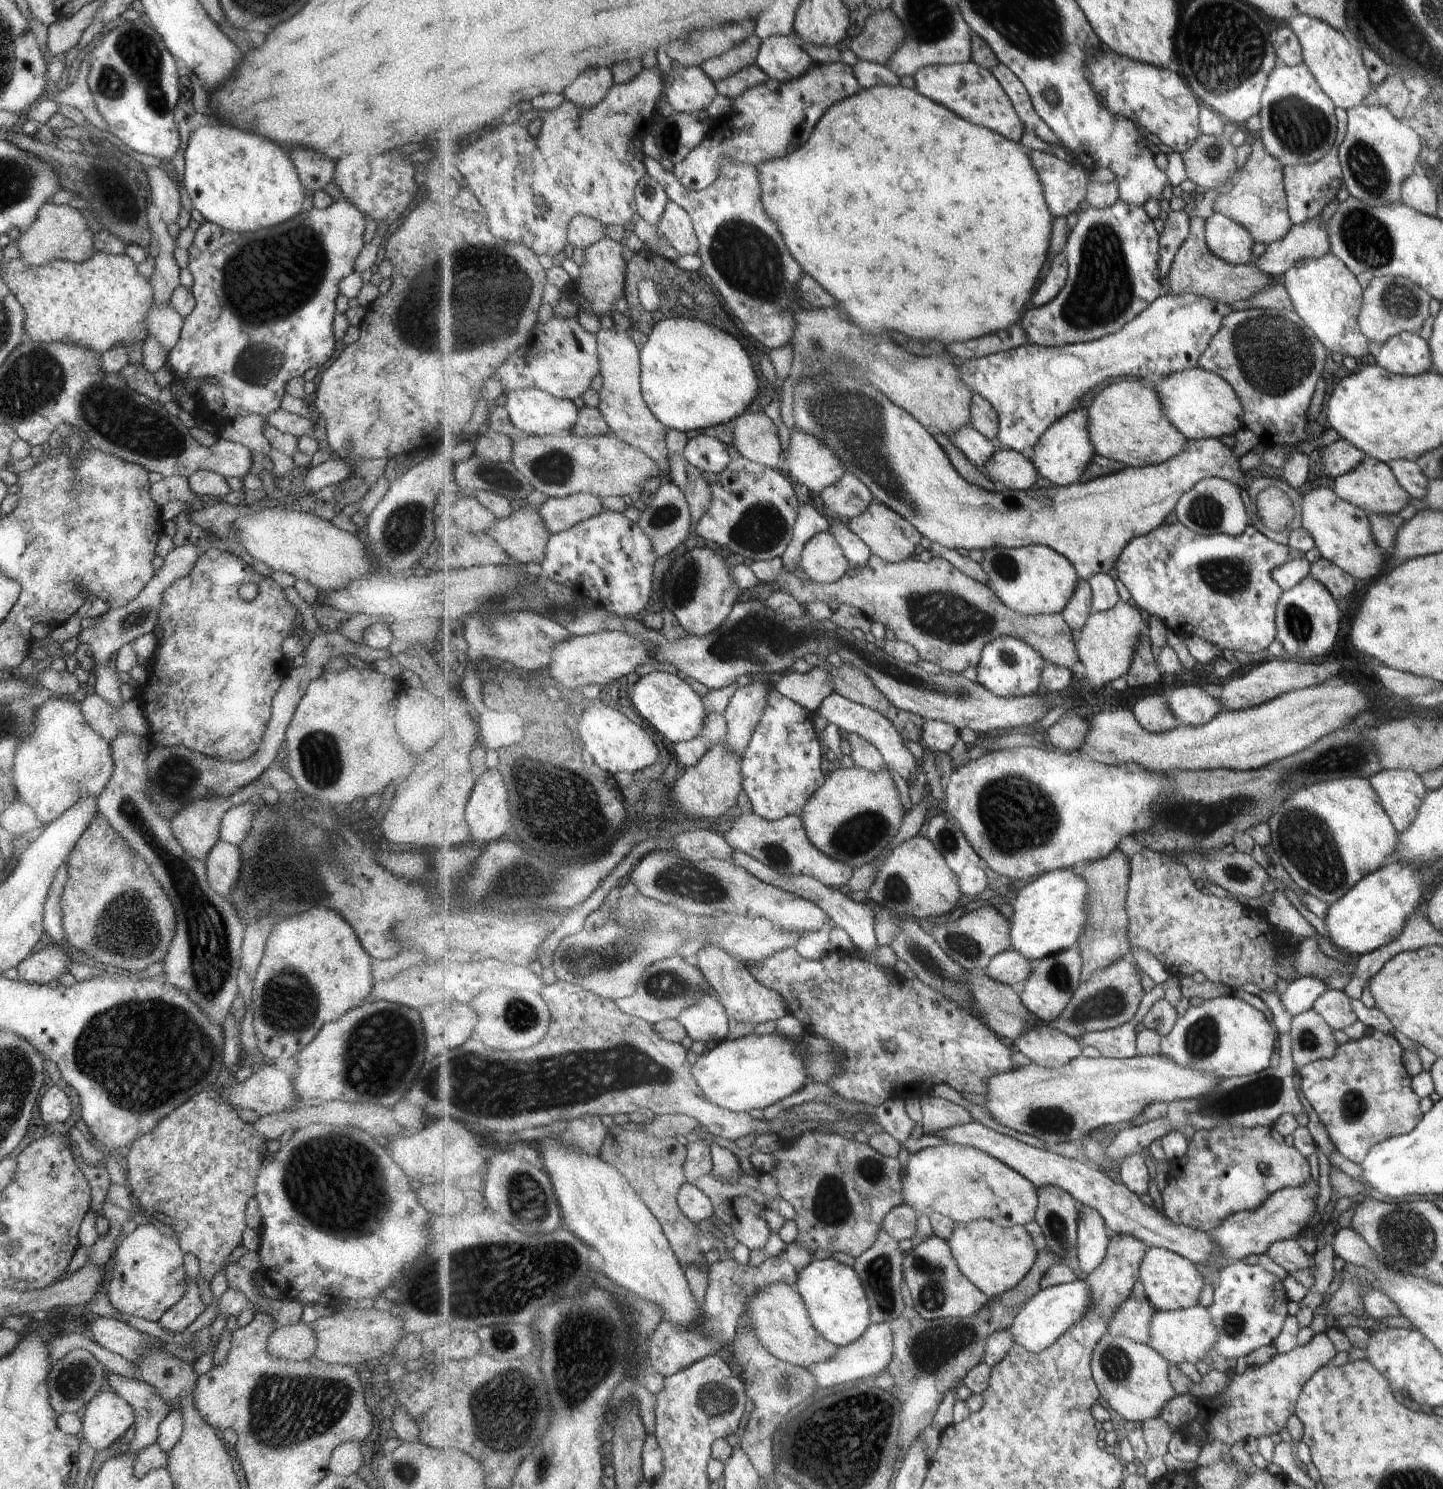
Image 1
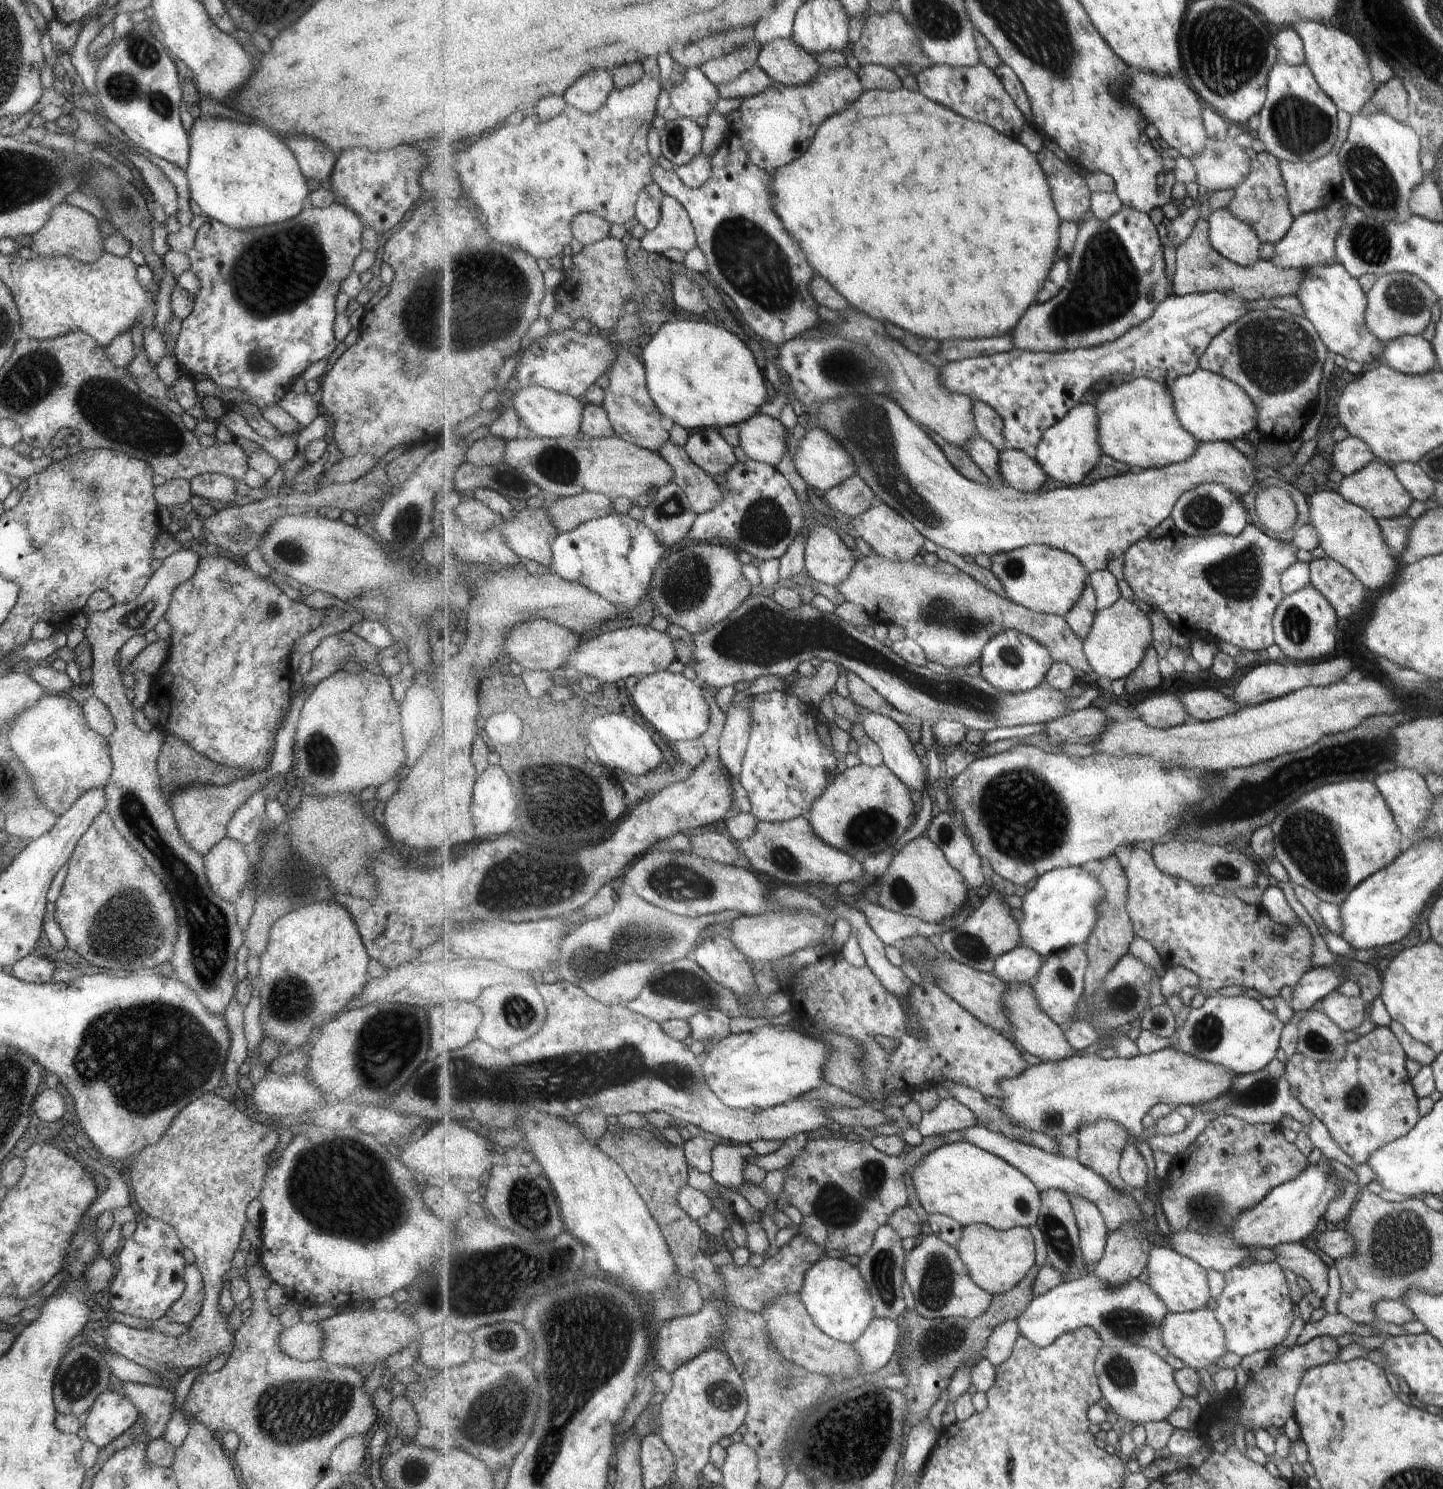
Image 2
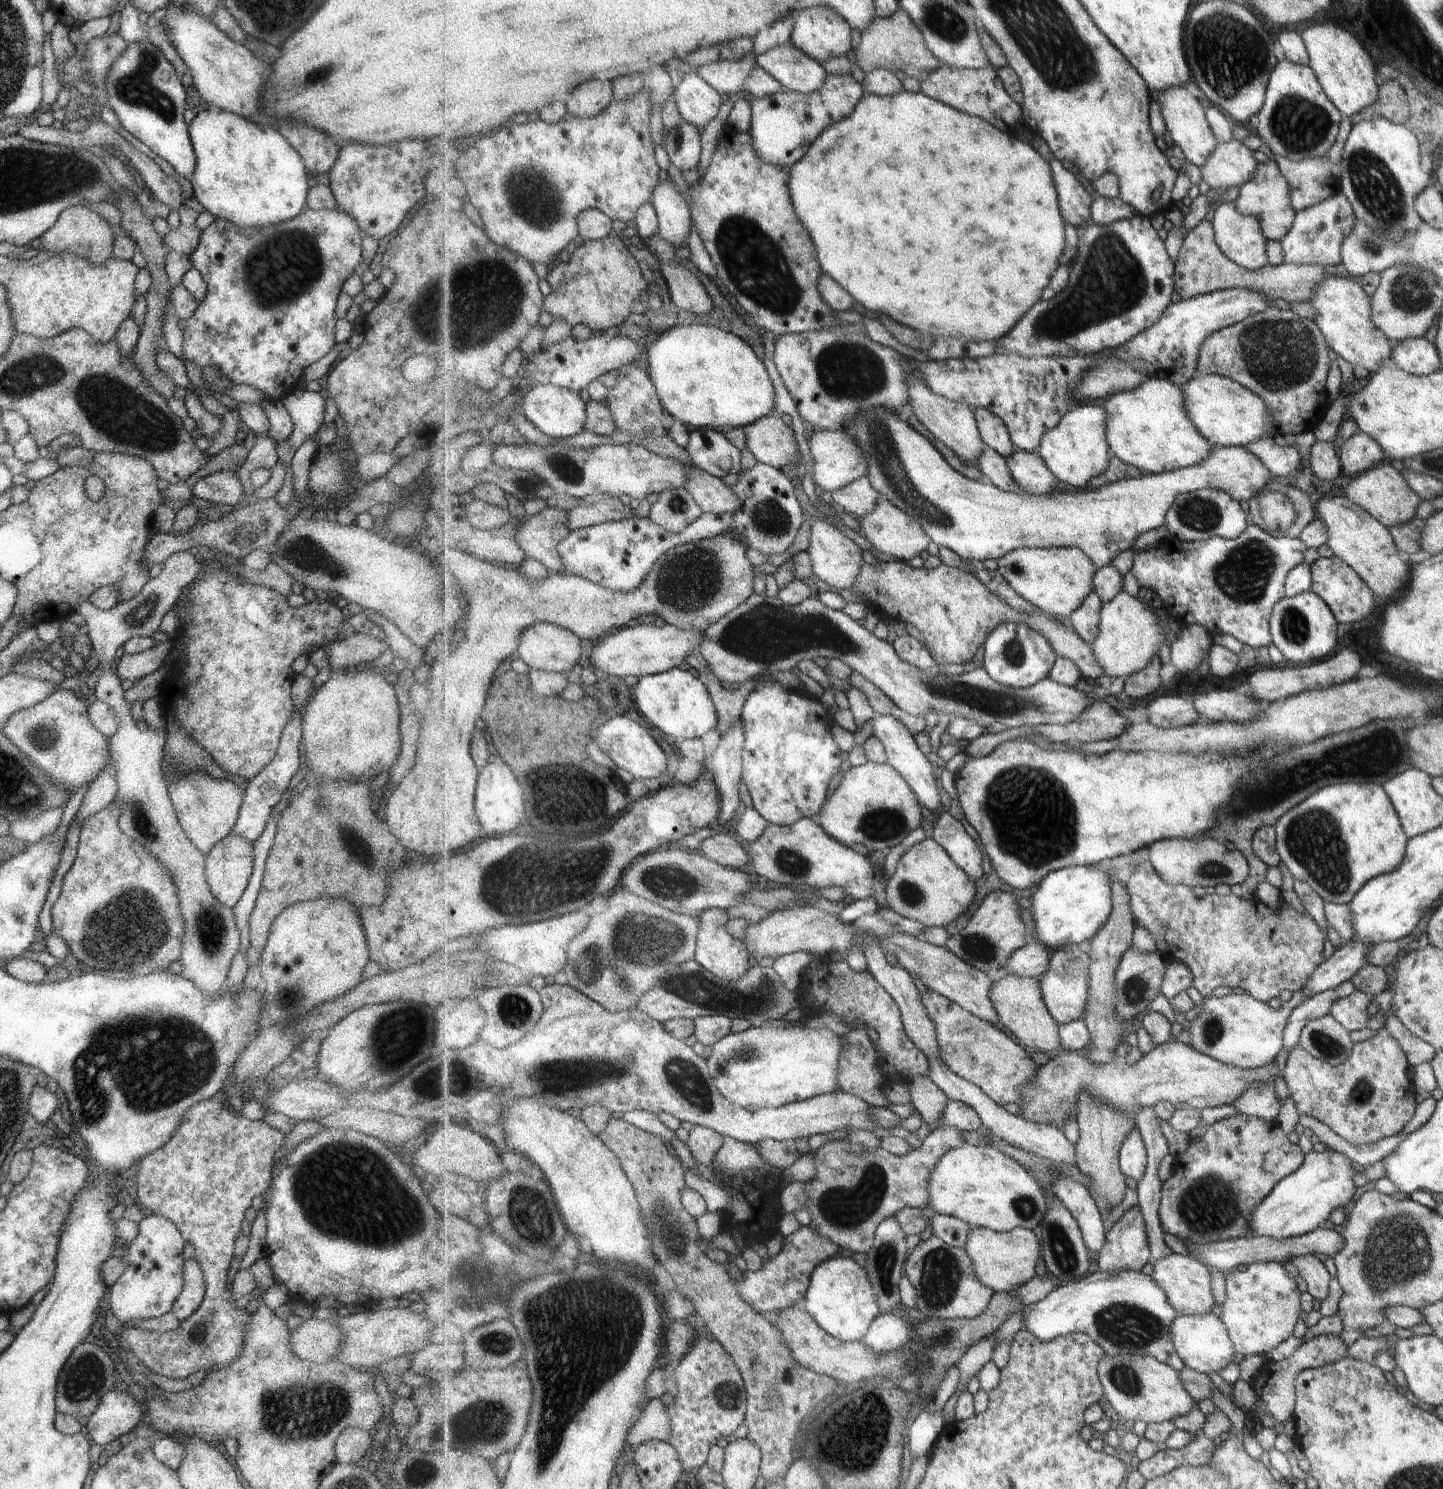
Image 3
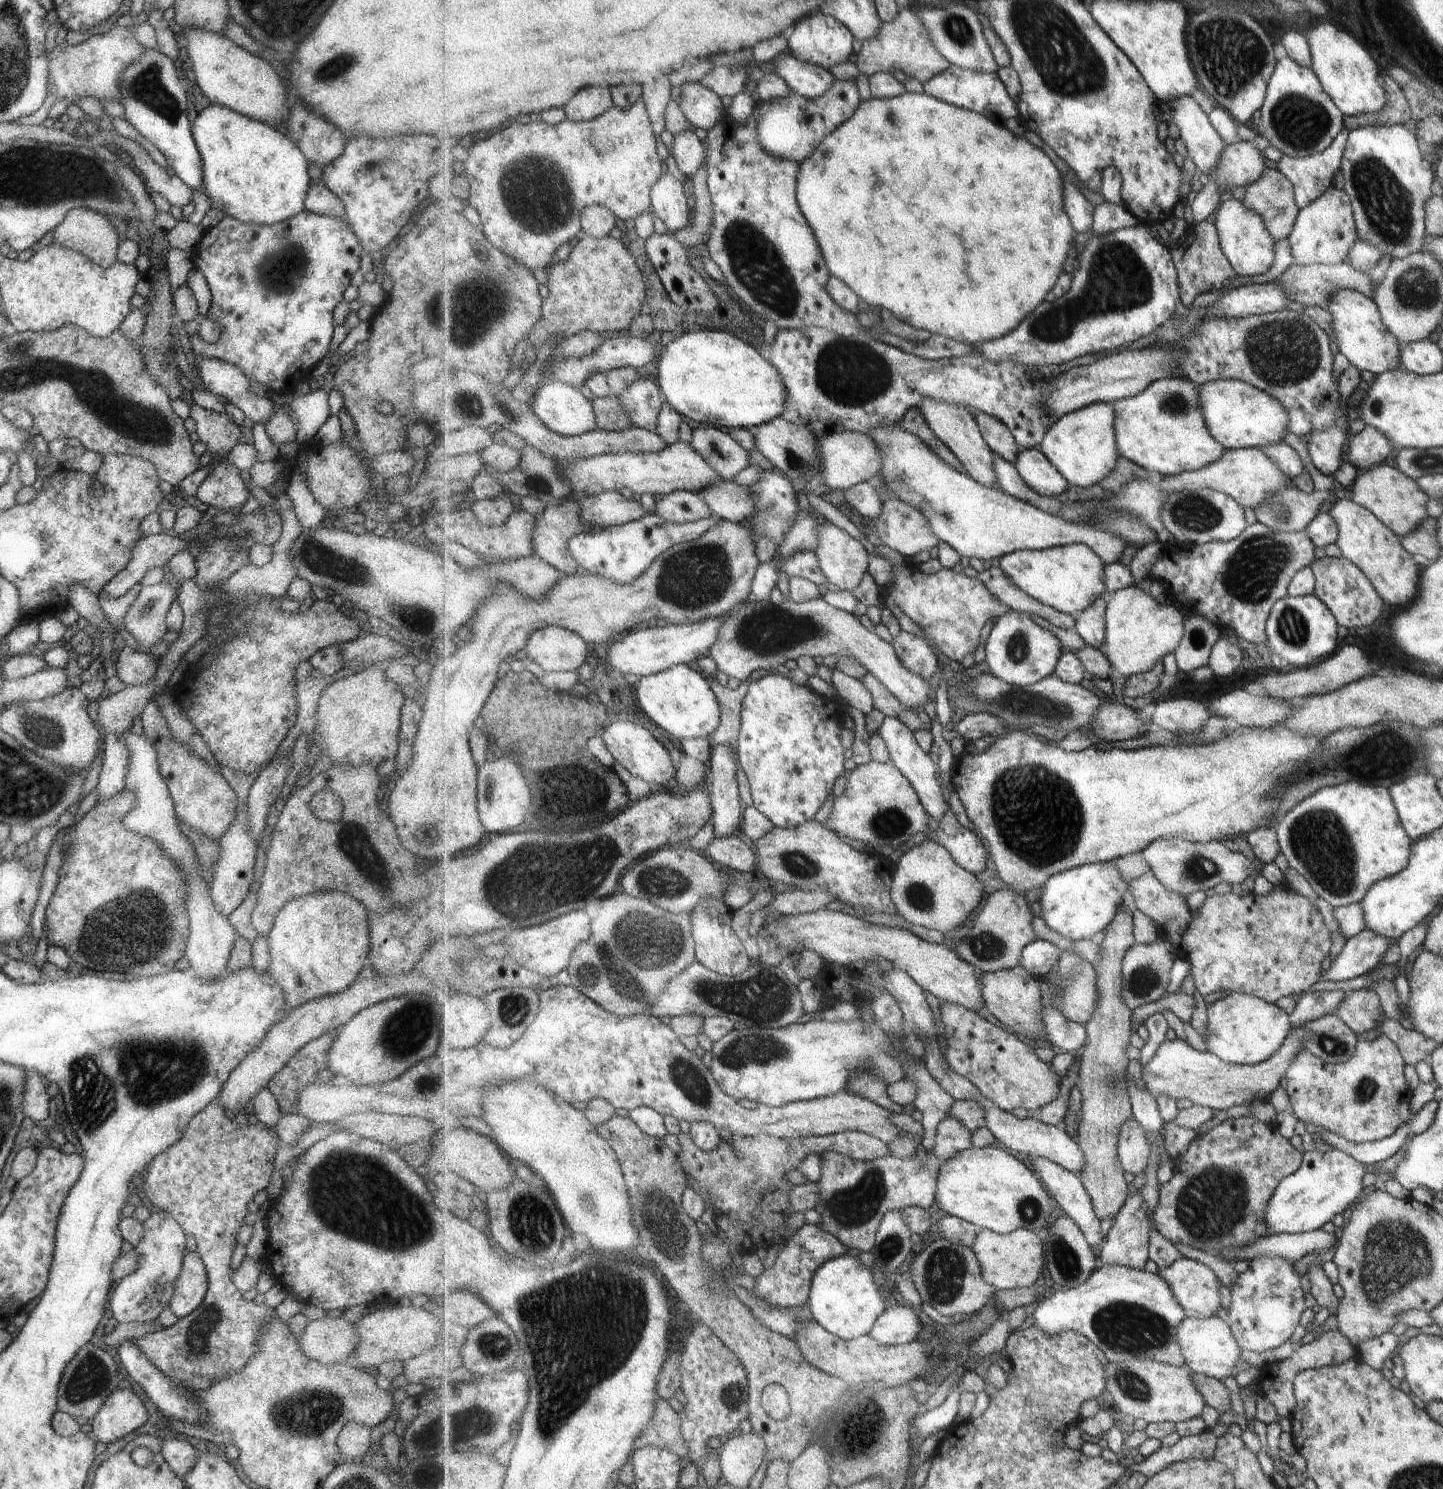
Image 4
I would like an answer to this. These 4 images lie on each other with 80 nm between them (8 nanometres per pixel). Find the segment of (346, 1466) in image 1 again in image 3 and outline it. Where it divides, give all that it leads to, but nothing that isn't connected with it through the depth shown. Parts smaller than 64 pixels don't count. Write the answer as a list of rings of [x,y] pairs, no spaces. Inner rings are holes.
[[[359,1427],[344,1428],[338,1435],[334,1444],[335,1463],[352,1464],[371,1449],[371,1437],[367,1431]]]

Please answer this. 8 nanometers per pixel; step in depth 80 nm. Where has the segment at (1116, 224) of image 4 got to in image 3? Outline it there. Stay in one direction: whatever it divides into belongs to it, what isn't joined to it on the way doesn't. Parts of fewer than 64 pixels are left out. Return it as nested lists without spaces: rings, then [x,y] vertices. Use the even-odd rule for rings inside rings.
[[[1100,195],[1092,202],[1091,222],[1109,226],[1117,221],[1131,220],[1136,214],[1136,210],[1121,197],[1112,199]]]

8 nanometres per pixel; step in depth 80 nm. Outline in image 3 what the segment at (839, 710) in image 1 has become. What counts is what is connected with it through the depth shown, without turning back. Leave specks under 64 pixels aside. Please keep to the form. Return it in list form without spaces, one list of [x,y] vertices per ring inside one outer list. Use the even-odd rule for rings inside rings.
[[[877,715],[871,720],[873,736],[882,740],[888,754],[888,763],[896,768],[905,778],[907,784],[915,791],[918,801],[930,811],[939,810],[939,806],[946,806],[940,783],[935,776],[935,767],[927,756],[917,746],[914,734],[898,719],[889,715]]]

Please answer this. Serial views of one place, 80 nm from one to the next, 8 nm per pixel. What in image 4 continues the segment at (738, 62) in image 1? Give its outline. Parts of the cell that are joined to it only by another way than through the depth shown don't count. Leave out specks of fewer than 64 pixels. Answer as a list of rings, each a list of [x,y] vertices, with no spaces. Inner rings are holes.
[[[718,66],[703,77],[700,83],[720,97],[729,96],[729,98],[734,99],[740,92],[743,92],[743,88],[745,88],[745,84],[750,77],[750,74],[745,74],[743,70]]]

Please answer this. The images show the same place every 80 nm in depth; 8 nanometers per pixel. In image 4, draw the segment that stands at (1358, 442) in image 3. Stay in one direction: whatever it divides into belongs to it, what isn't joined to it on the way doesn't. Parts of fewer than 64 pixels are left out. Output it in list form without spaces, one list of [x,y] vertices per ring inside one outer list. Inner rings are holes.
[[[1365,425],[1359,433],[1348,435],[1343,459],[1354,468],[1369,468],[1381,464],[1392,449],[1392,444],[1379,429]]]

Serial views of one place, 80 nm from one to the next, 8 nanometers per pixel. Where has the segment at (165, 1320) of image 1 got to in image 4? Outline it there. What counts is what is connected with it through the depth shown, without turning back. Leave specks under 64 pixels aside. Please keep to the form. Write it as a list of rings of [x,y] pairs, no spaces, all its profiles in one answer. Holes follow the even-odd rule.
[[[184,1251],[177,1276],[168,1307],[181,1318],[199,1306],[208,1287],[204,1264],[195,1251]]]

